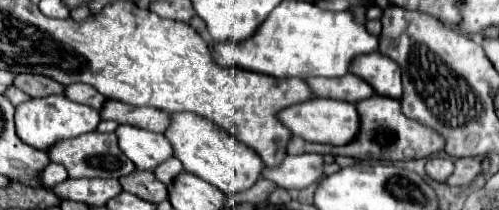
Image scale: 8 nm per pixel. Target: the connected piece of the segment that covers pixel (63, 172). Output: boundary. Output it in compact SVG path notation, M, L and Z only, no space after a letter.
M51 163L51 165L41 173L41 179L43 179L43 183L45 183L47 187L55 187L55 185L63 183L67 177L69 177L69 175L67 175L67 169L61 167L59 163Z

